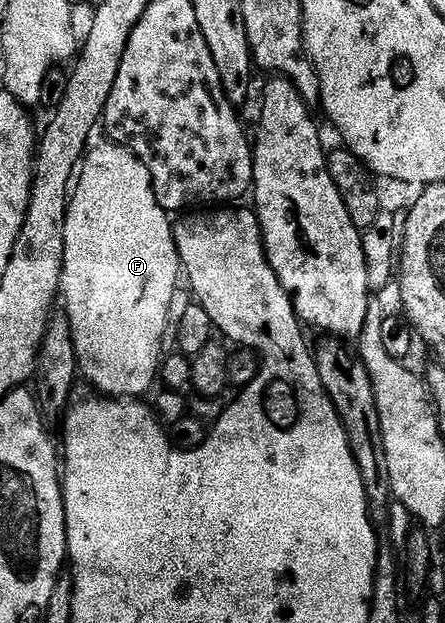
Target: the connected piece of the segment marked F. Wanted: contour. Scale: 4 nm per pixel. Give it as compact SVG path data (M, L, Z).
M102 140L102 143L97 146L97 144L91 145L89 147L88 153L83 157L80 163L80 169L76 174L76 185L72 190L72 197L70 199L70 207L68 208L68 212L66 213L66 227L64 228L64 264L62 265L62 285L60 287L60 298L61 301L66 301L66 310L64 310L64 316L70 322L70 335L74 337L74 351L76 352L76 356L78 357L78 369L80 371L81 377L83 379L87 378L88 381L91 382L92 385L95 386L97 393L102 396L109 396L115 400L138 400L143 396L142 394L146 394L150 389L153 388L154 382L156 386L156 379L160 374L160 363L163 361L164 355L162 352L162 341L164 340L164 328L168 324L168 308L172 304L172 296L179 289L178 286L178 278L180 282L180 263L178 261L178 249L176 248L176 240L174 239L174 227L172 225L172 218L167 211L162 210L160 208L160 204L156 200L156 196L154 195L154 185L152 184L152 180L150 179L150 173L148 172L148 168L145 164L143 164L140 159L138 159L131 150L126 149L125 146L120 146L116 142L112 142L109 140Z

